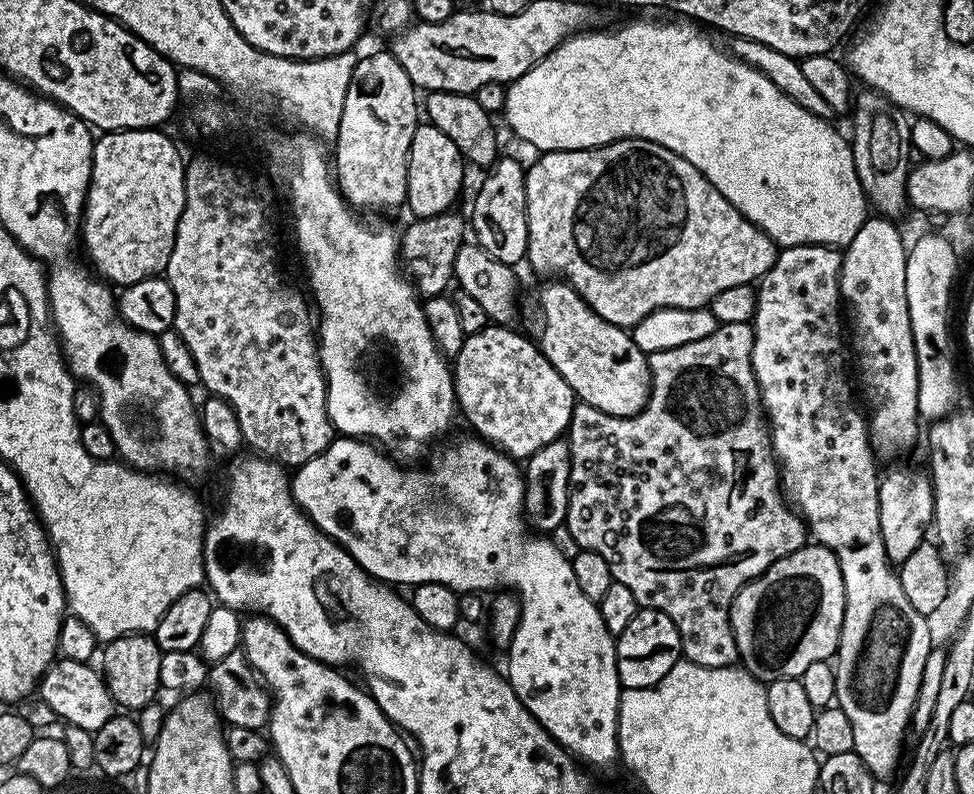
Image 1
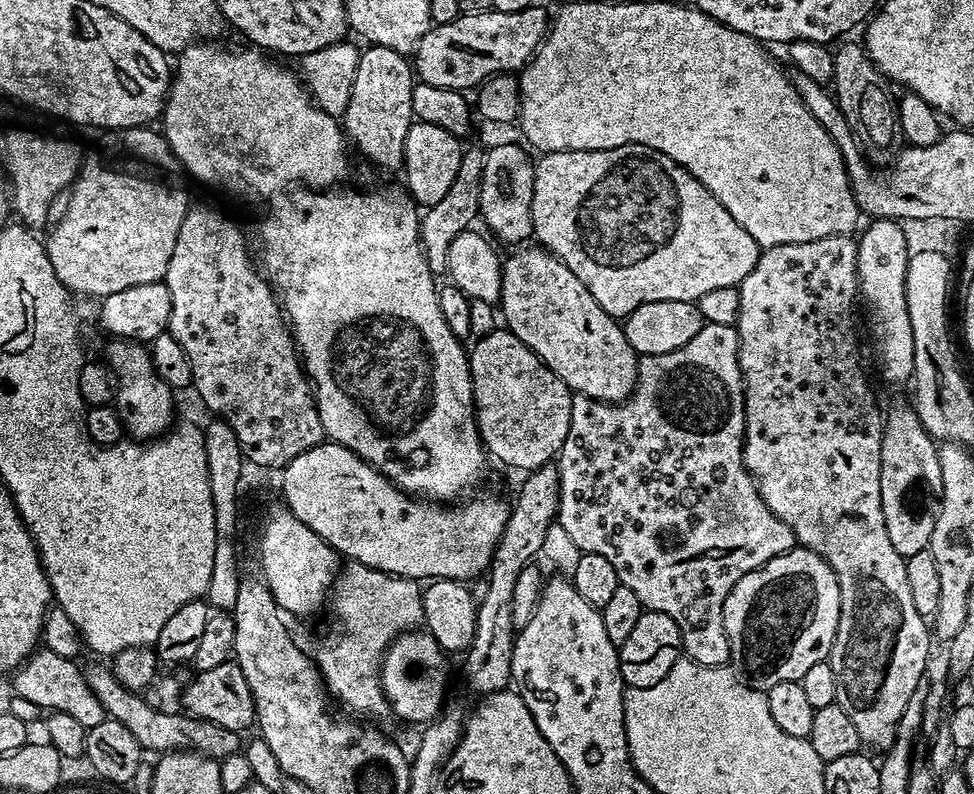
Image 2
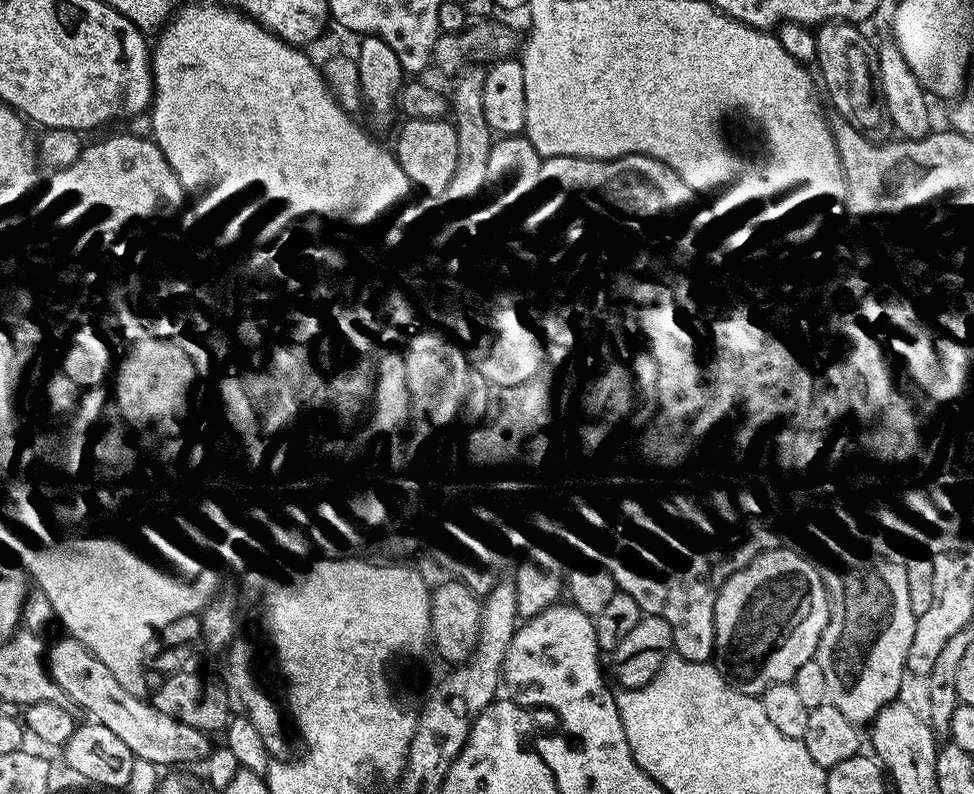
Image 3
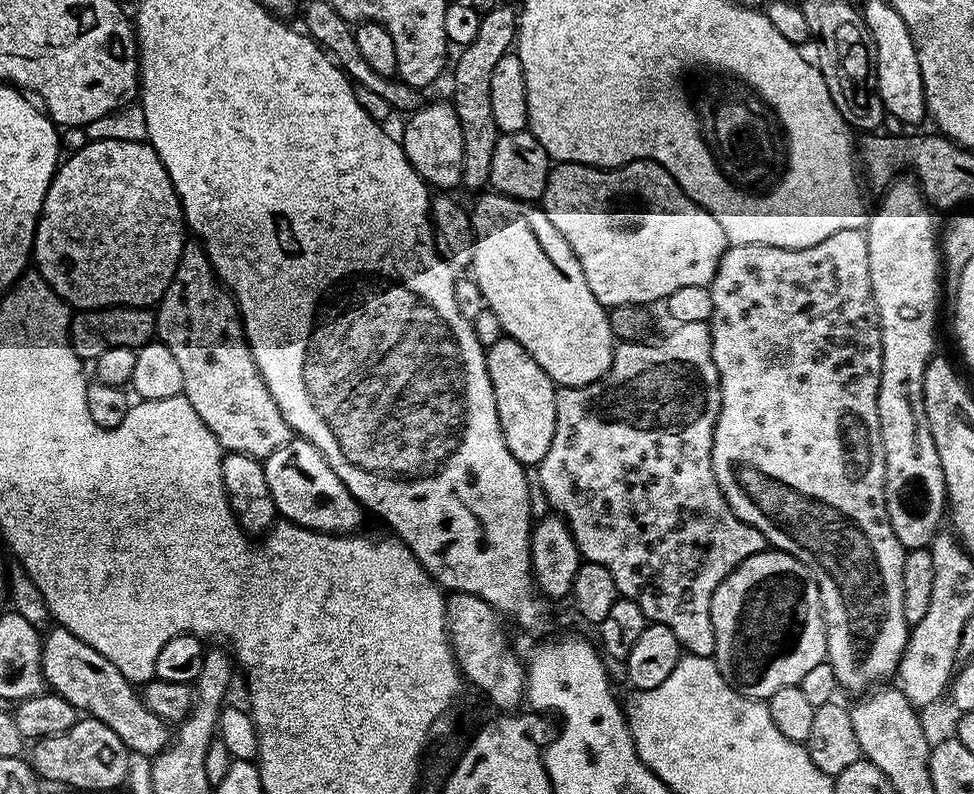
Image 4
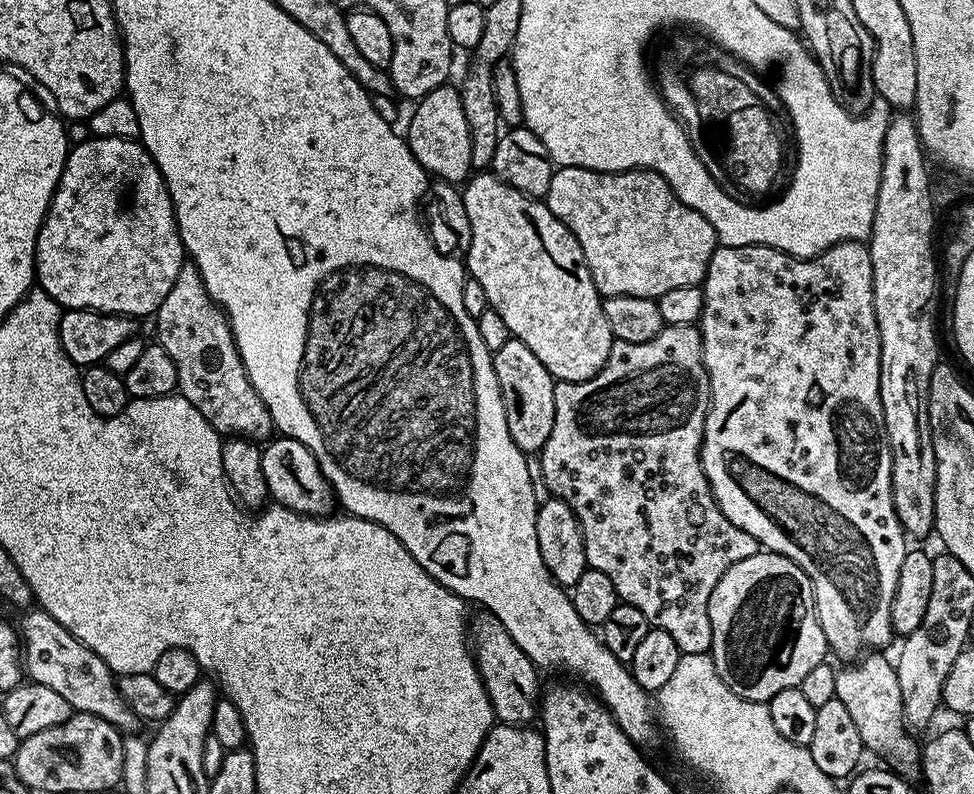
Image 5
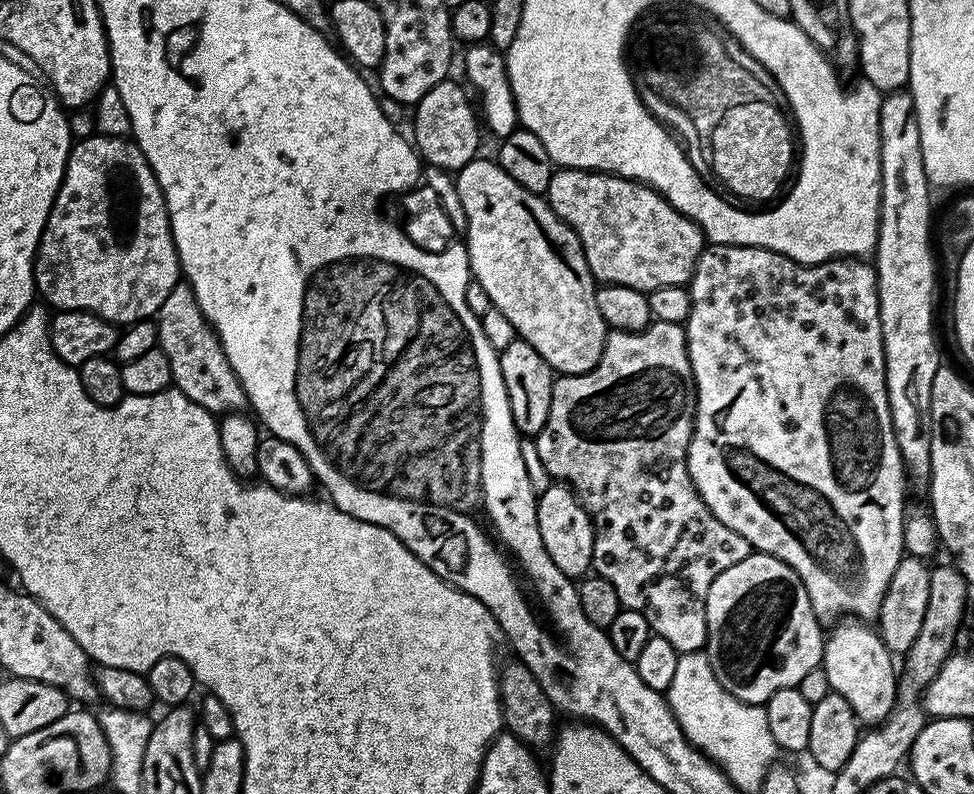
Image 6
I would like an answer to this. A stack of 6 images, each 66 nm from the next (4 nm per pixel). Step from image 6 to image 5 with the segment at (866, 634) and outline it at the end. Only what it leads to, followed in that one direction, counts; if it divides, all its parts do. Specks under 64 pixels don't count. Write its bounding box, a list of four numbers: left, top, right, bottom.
[836,654,922,778]

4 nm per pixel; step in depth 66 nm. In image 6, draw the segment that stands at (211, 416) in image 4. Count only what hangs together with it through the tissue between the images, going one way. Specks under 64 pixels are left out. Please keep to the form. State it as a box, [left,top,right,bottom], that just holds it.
[154,282,246,414]

